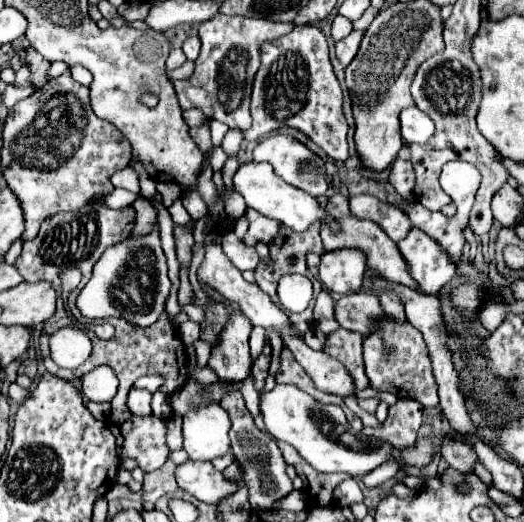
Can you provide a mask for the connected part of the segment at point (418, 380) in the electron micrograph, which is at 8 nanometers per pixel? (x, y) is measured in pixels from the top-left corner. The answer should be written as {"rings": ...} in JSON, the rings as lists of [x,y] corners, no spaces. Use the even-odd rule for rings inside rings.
{"rings":[[[393,316],[379,318],[373,334],[369,334],[363,340],[363,358],[365,358],[365,372],[371,382],[371,388],[387,390],[403,398],[419,400],[425,408],[433,408],[439,404],[437,384],[431,372],[429,352],[423,342],[423,334],[407,320],[399,322]],[[387,350],[393,350],[393,352],[387,354]]]}

